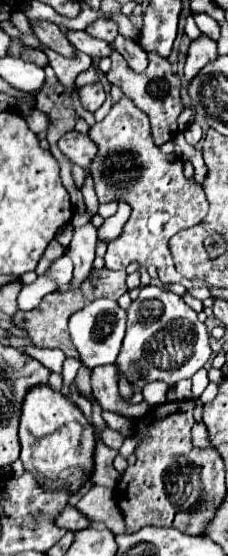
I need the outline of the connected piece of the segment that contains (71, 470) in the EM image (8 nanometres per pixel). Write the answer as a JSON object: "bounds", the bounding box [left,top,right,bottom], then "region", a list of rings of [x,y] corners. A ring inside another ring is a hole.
{"bounds":[19,384,95,494],"region":[[[49,384],[33,386],[33,390],[25,394],[19,418],[19,444],[25,470],[29,470],[45,488],[69,486],[73,494],[89,480],[95,448],[93,426],[69,398],[55,392]]]}

